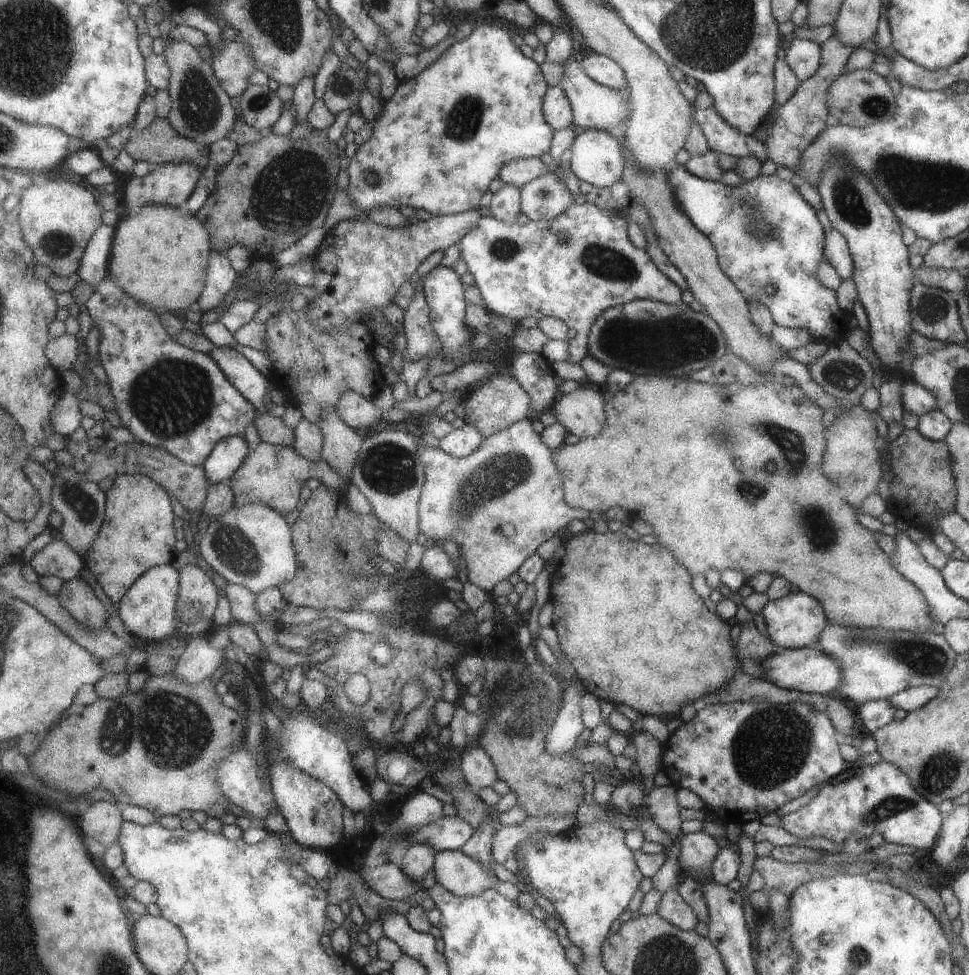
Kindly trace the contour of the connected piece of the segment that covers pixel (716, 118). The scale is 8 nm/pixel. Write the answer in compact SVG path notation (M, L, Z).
M714 107L696 110L695 119L701 126L701 130L708 139L709 146L713 151L726 153L733 157L753 156L762 165L767 161L763 143L756 140L752 135L742 134Z

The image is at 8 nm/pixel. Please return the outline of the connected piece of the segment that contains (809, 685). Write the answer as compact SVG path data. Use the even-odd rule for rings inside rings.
M803 647L795 649L783 649L783 652L771 654L765 658L765 681L775 684L784 690L798 691L806 694L834 696L835 688L839 682L843 682L843 672L839 672L839 662L827 656L827 652L819 652L815 648Z

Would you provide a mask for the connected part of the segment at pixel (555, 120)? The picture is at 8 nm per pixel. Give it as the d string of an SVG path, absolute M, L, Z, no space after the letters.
M558 85L547 90L544 101L544 115L547 123L556 132L575 126L571 102L569 102L569 98L561 86Z

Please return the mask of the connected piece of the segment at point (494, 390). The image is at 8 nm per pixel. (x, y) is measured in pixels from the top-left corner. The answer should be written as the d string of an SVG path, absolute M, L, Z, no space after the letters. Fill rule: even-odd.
M499 374L499 376L493 376L491 380L479 384L472 389L465 402L468 422L475 424L487 438L511 428L521 420L529 419L527 414L533 408L533 400L531 400L529 392L521 387L513 375L509 376L509 374Z

